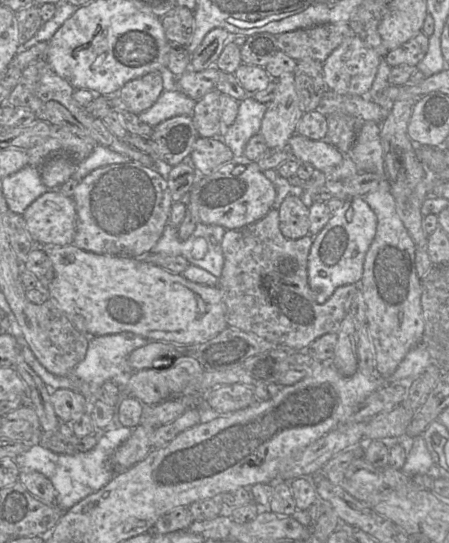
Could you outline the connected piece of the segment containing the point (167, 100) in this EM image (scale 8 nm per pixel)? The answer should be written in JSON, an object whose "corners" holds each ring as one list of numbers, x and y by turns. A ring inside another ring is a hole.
{"corners":[[164,90,157,101,146,111,138,114,144,123,151,127,178,115,191,116,196,101,181,91]]}

